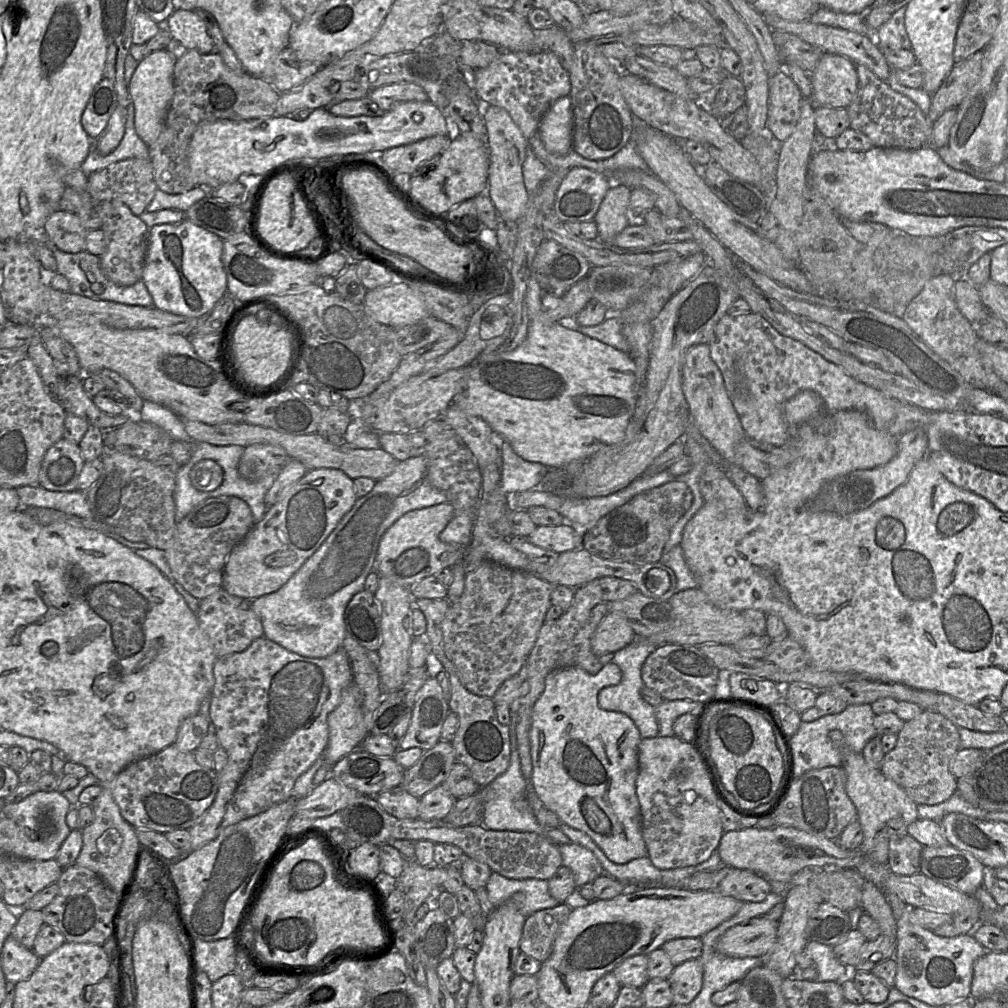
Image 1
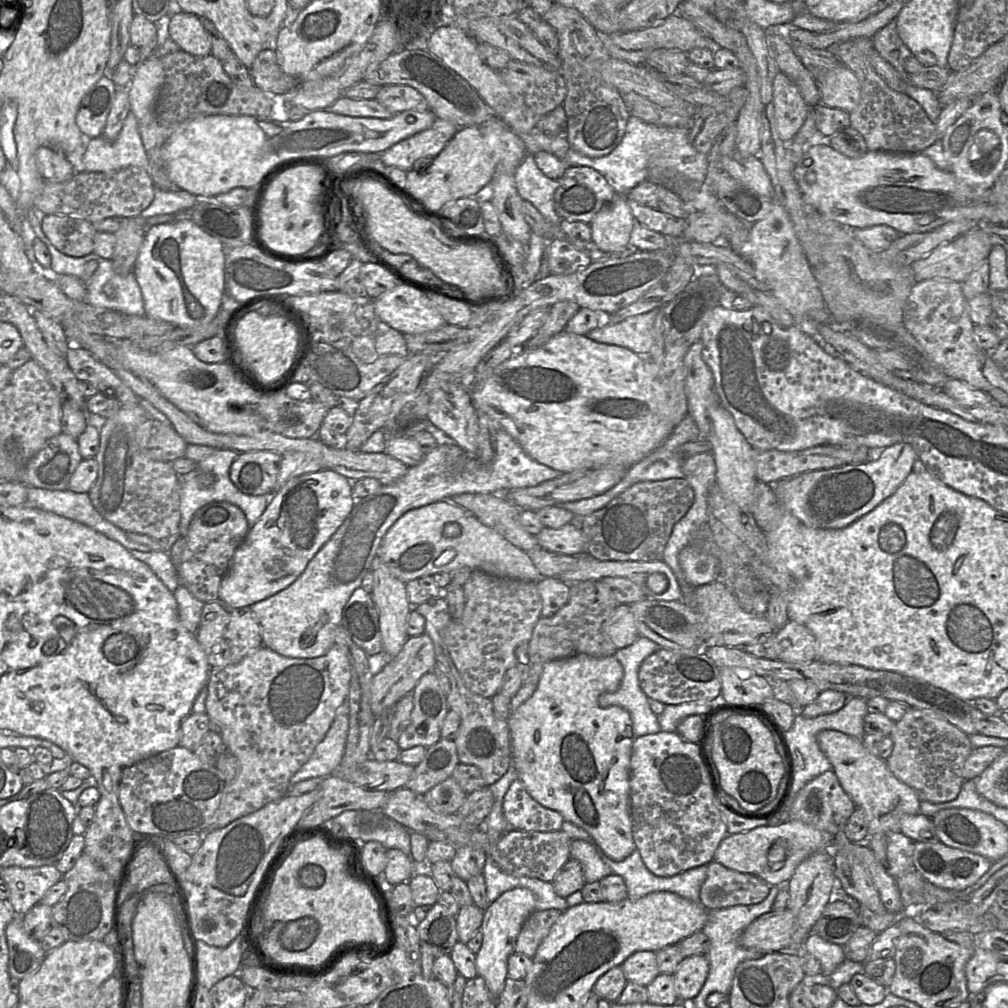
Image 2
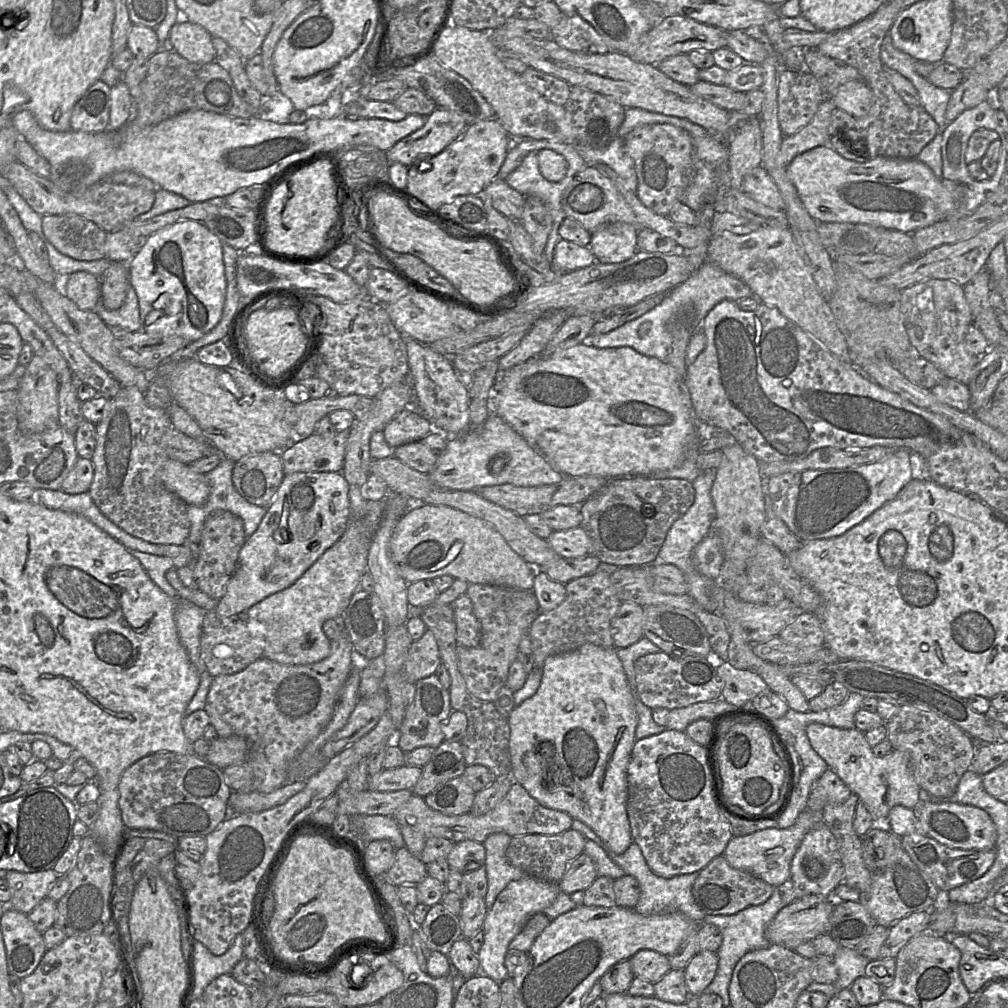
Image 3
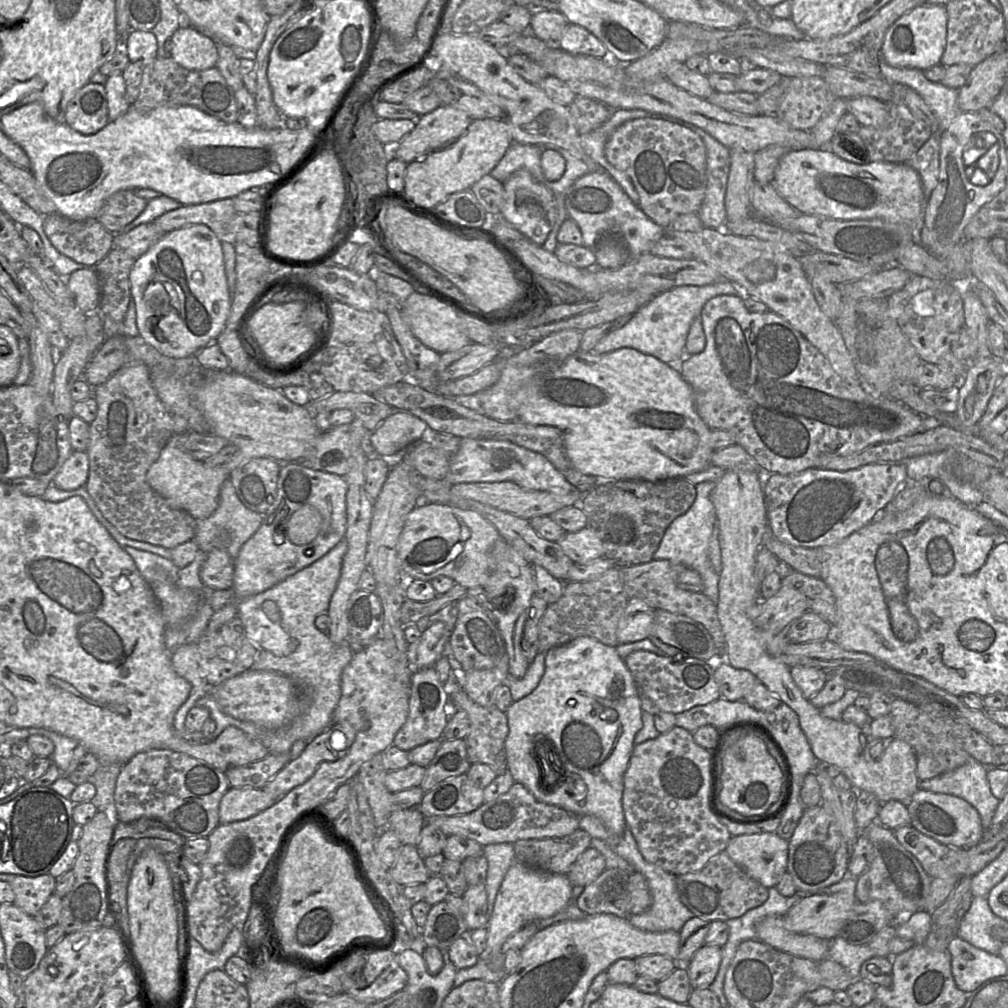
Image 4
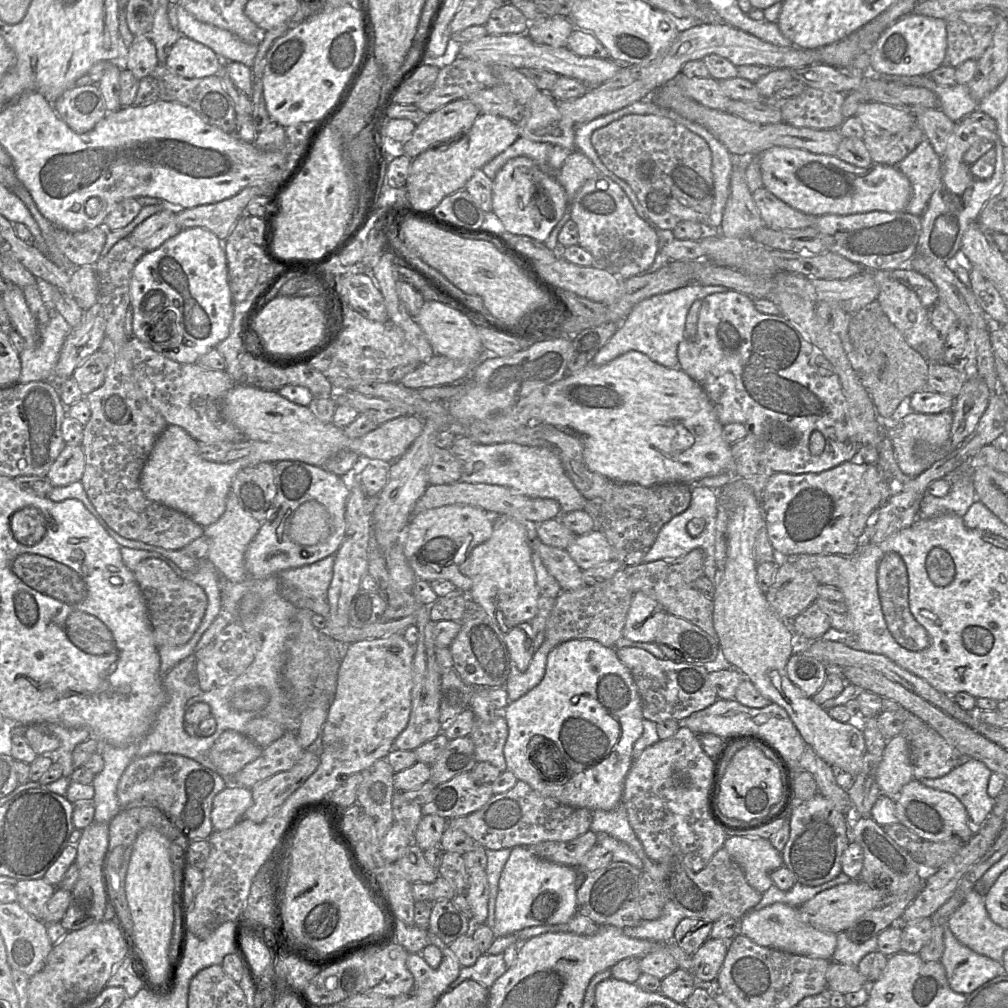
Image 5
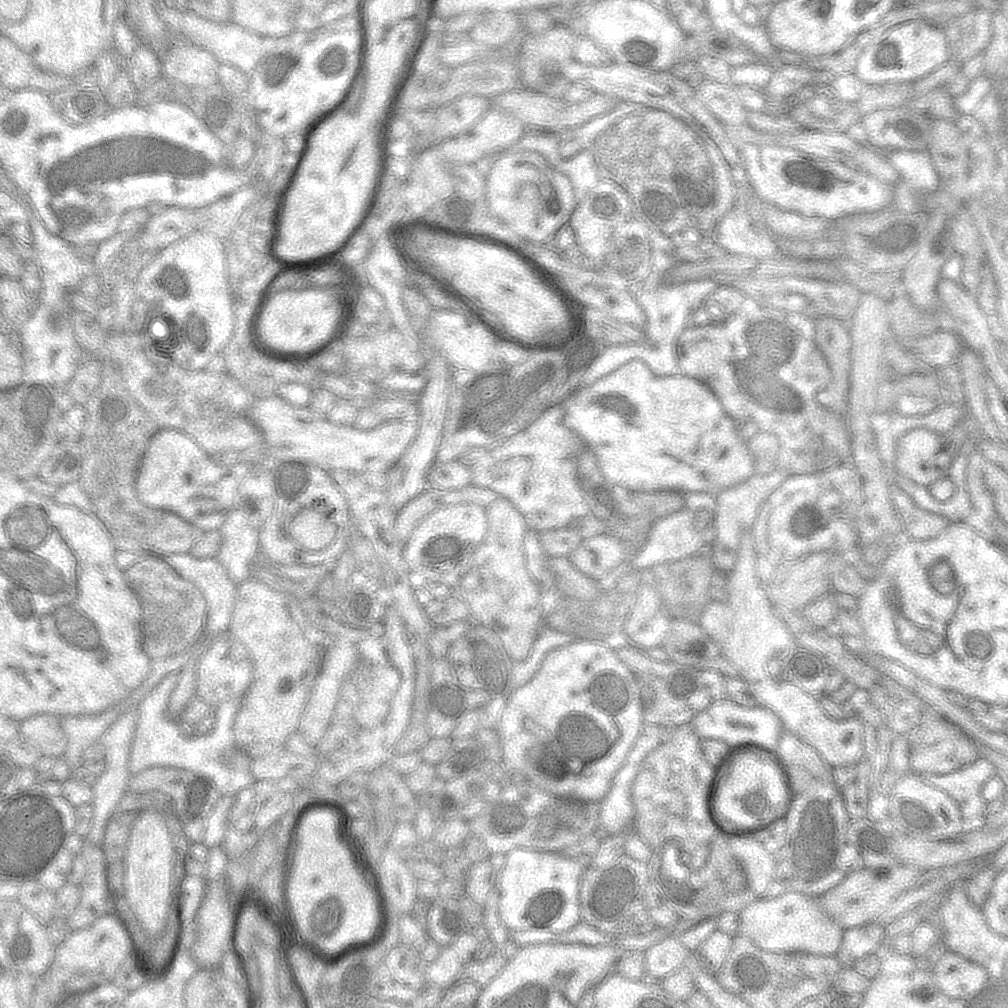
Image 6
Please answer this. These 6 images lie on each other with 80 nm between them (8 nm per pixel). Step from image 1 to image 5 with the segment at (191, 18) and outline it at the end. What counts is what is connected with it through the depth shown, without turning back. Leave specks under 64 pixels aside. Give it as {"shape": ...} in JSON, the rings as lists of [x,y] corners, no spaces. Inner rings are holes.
{"shape":[[[181,35],[164,64],[178,76],[194,79],[217,75],[221,60],[209,47]]]}

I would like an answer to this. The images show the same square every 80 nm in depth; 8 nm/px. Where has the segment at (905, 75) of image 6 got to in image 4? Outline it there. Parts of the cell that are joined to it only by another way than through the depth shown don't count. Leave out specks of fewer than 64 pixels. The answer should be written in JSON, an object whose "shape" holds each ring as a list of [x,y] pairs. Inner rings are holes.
{"shape":[[[923,4],[898,18],[887,30],[880,50],[881,57],[893,67],[921,71],[941,63],[947,43],[948,16],[945,5]]]}

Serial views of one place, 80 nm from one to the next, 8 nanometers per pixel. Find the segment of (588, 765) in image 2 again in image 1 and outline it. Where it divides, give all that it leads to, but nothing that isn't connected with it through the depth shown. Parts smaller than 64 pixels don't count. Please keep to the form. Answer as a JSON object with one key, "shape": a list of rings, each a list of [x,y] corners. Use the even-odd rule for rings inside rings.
{"shape":[[[612,661],[596,674],[589,674],[579,667],[551,671],[545,679],[544,691],[532,707],[529,732],[533,766],[529,783],[535,793],[562,823],[586,833],[606,857],[616,864],[647,857],[641,832],[640,804],[636,794],[638,746],[642,737],[630,717],[622,712],[604,710],[597,701],[602,688],[617,685],[621,678],[619,666]]]}

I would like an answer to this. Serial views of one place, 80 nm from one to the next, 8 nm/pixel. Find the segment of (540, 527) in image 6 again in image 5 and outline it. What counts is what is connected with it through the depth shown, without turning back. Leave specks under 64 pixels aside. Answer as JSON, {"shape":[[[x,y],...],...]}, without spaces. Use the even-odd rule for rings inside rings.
{"shape":[[[513,442],[473,443],[469,458],[462,463],[460,481],[505,486],[531,498],[550,498],[560,505],[561,513],[583,510],[586,499],[567,475],[560,458],[552,450]]]}

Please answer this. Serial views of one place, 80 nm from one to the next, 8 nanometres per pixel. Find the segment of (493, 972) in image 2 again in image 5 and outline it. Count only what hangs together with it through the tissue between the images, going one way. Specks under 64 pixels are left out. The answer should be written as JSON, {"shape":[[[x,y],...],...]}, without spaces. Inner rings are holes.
{"shape":[[[515,846],[498,883],[493,932],[495,937],[515,934],[524,928],[567,923],[577,913],[578,868],[541,859],[527,847]]]}

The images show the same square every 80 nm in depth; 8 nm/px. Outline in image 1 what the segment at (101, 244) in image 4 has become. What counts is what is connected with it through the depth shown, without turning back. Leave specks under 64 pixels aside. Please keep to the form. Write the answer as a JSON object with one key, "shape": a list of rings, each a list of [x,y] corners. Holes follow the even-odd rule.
{"shape":[[[56,211],[45,222],[44,231],[49,240],[61,251],[76,254],[86,250],[87,230],[78,215]]]}

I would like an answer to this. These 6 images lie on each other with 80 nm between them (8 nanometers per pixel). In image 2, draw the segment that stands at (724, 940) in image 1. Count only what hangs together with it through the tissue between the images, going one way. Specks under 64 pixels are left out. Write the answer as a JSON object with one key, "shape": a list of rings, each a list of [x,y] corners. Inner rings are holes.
{"shape":[[[788,909],[761,915],[748,925],[739,937],[739,945],[757,949],[763,954],[788,947],[793,934],[794,918]]]}

